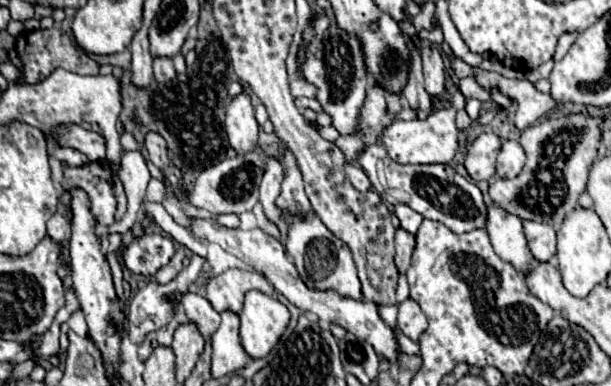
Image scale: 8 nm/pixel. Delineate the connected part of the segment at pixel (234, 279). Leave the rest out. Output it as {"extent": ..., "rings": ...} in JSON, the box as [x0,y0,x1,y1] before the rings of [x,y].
{"extent":[206,268,274,312],"rings":[[[230,268],[206,282],[206,298],[218,312],[240,312],[246,292],[254,288],[264,294],[274,294],[274,286],[264,278],[264,274],[256,270],[246,272],[240,268]]]}

